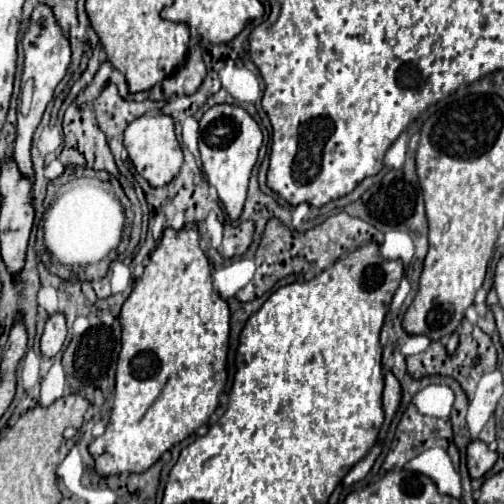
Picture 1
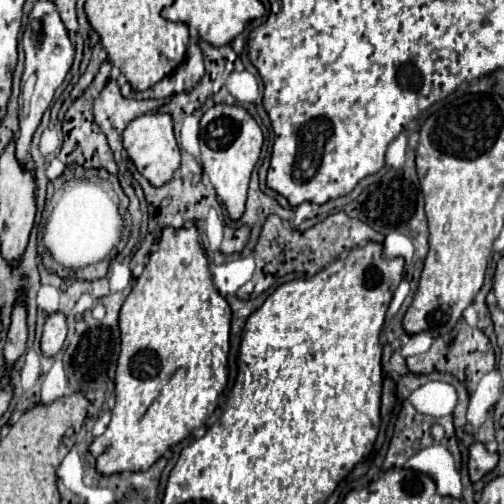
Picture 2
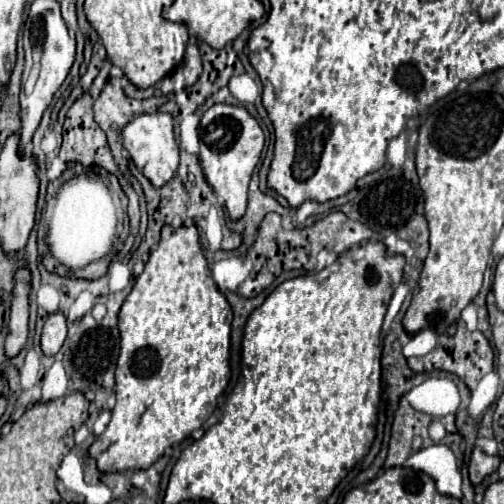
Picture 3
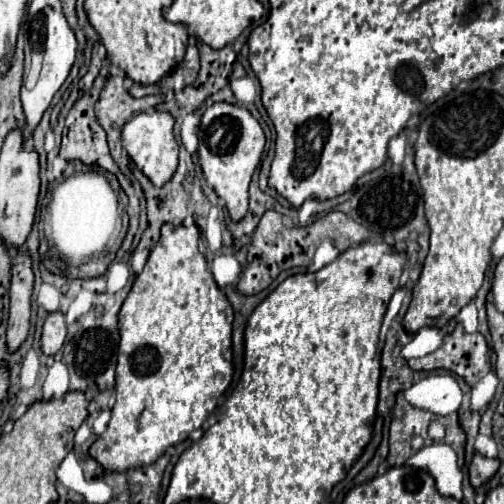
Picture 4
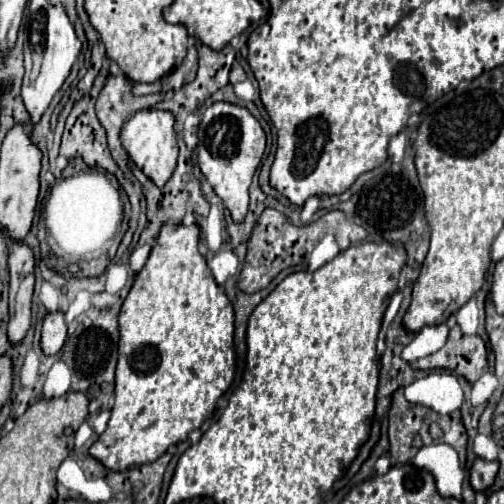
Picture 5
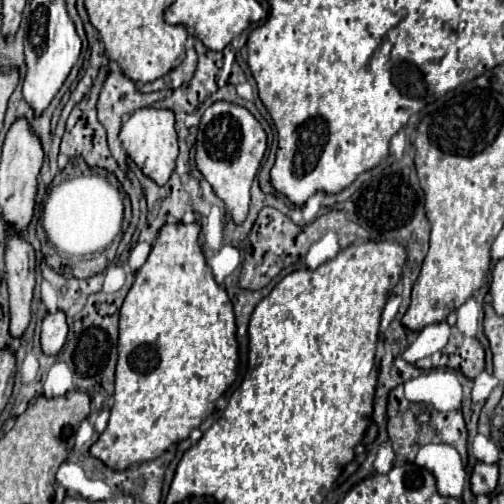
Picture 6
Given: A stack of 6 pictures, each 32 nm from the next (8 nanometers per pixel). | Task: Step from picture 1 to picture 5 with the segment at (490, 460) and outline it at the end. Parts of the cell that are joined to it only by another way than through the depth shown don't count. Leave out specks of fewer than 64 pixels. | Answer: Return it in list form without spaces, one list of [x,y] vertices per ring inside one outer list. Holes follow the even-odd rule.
[[[476,458],[470,470],[470,484],[474,492],[488,490],[496,480],[496,472],[498,472],[498,462],[486,462],[486,460]]]

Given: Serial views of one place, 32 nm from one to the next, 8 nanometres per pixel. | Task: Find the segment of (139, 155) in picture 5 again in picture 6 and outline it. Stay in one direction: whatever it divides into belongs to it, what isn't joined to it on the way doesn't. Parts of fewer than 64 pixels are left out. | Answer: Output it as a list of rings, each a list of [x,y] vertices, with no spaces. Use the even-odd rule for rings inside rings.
[[[140,108],[122,124],[120,130],[122,148],[136,162],[136,166],[152,178],[158,186],[164,186],[174,170],[174,162],[178,156],[178,138],[174,130],[174,112],[172,110],[156,110],[156,108]]]

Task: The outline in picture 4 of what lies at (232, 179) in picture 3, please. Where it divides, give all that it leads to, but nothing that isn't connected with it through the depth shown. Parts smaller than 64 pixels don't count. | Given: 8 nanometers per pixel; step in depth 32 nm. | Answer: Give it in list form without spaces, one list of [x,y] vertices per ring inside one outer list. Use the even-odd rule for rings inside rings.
[[[216,102],[202,116],[198,140],[200,140],[198,146],[200,168],[208,184],[214,188],[218,198],[222,198],[224,206],[230,212],[230,218],[234,222],[240,222],[248,212],[248,186],[264,152],[266,142],[264,130],[244,106]]]

